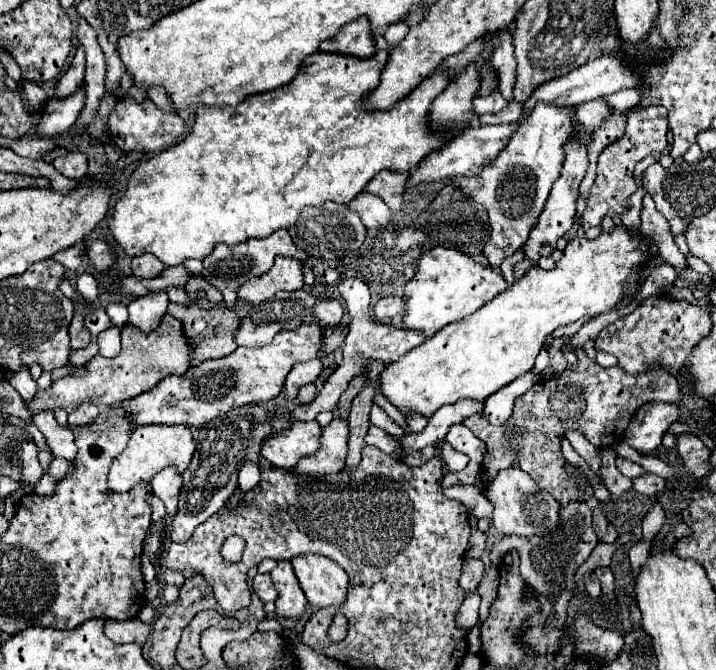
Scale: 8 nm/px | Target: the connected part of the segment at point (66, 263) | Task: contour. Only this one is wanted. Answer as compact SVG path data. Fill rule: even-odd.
M76 244L76 246L70 246L62 252L56 252L52 258L58 260L64 268L74 272L74 270L80 268L80 262L82 262L82 244Z

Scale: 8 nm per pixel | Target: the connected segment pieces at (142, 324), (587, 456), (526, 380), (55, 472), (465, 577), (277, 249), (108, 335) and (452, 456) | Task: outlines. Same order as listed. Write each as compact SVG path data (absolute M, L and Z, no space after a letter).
M154 292L148 296L140 296L128 304L128 324L136 326L142 332L156 330L160 326L168 308L168 296L164 292Z
M568 430L566 438L570 440L570 444L574 446L574 450L592 466L592 470L598 474L598 468L600 468L600 454L598 454L598 448L592 446L590 442L586 442L586 438L582 434L578 434L578 430Z
M534 370L522 374L522 378L516 378L514 382L510 382L510 386L502 388L498 394L492 394L490 400L486 400L486 408L484 408L484 418L490 424L506 424L506 420L512 414L514 408L514 400L518 396L522 396L526 390L530 390L534 384L538 382L538 376L534 374Z
M52 458L46 474L50 474L54 480L62 480L64 474L68 472L68 468L70 468L70 462L68 460L64 460L64 458Z
M466 558L464 568L462 568L462 578L460 578L460 586L466 592L474 592L478 588L478 582L484 574L484 562L476 560L476 558Z
M276 230L274 234L266 236L266 238L250 238L242 244L236 246L218 246L210 256L204 258L204 270L202 276L206 278L206 282L210 286L216 286L222 294L224 294L224 304L228 308L232 308L236 304L236 290L238 286L242 286L246 280L260 276L264 272L270 270L270 266L274 264L276 256L288 256L288 258L296 258L300 262L304 262L308 258L308 254L304 250L298 250L298 246L294 246L288 230Z
M112 326L104 332L98 334L98 346L100 346L100 354L106 358L116 358L120 354L120 328Z
M443 441L439 446L439 451L439 455L444 460L445 465L448 466L448 470L450 470L450 472L458 472L458 470L466 468L466 464L468 464L466 454L462 454L462 452L454 450L448 442Z

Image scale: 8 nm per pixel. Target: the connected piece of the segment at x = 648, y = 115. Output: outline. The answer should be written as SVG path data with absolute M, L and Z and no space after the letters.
M662 106L638 108L630 114L628 124L626 124L626 134L620 140L616 140L614 144L610 144L598 158L598 176L592 184L590 196L586 200L586 210L582 214L582 228L584 230L588 230L590 226L600 226L604 216L624 212L628 196L638 188L634 182L634 176L632 176L634 166L642 158L652 154L654 150L662 152L668 146L666 130L668 130L668 122L666 122L666 110Z

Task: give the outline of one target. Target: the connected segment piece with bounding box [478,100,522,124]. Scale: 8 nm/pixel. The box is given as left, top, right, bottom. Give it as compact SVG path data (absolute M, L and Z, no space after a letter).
M514 100L502 112L498 112L498 114L482 114L478 120L480 120L480 124L508 124L508 122L518 120L520 114L522 114L522 104Z

